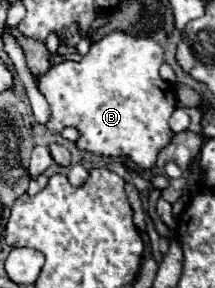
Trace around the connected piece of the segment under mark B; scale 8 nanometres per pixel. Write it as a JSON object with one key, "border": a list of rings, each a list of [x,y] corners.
{"border":[[[112,32],[100,38],[90,46],[90,52],[80,62],[66,60],[52,66],[44,76],[40,76],[38,90],[50,104],[50,120],[46,122],[46,128],[52,134],[58,134],[62,132],[62,128],[74,126],[80,132],[80,138],[76,142],[78,150],[92,152],[96,156],[130,158],[140,170],[152,170],[158,152],[166,148],[174,136],[168,126],[168,118],[176,108],[176,92],[158,74],[162,62],[162,46],[152,38],[134,38],[122,32]]]}

